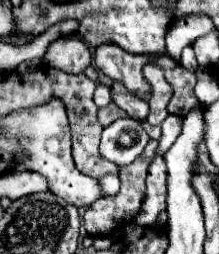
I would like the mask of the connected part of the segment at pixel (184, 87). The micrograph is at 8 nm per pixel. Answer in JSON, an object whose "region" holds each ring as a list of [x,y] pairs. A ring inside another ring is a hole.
{"region":[[[167,55],[159,58],[155,64],[165,70],[165,80],[173,86],[173,98],[167,106],[169,114],[175,114],[181,118],[187,116],[191,110],[195,110],[199,106],[199,100],[193,92],[193,88],[197,84],[195,74],[187,72],[183,66],[179,66],[171,58],[167,58]]]}

